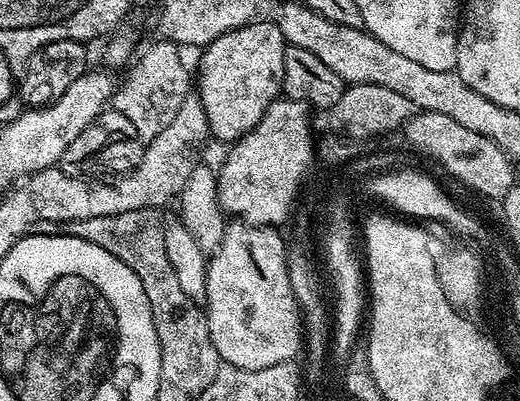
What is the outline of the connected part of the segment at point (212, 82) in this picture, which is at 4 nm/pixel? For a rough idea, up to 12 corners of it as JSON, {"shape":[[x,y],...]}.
{"shape":[[259,21],[203,46],[208,132],[235,143],[281,96],[285,44]]}

